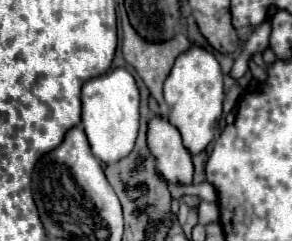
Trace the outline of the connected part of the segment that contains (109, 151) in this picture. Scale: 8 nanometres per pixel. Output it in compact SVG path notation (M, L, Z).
M123 67L89 79L83 85L81 125L85 129L93 155L103 163L117 163L119 159L123 159L123 155L129 155L131 147L135 145L139 131L139 101L141 97L135 77Z

